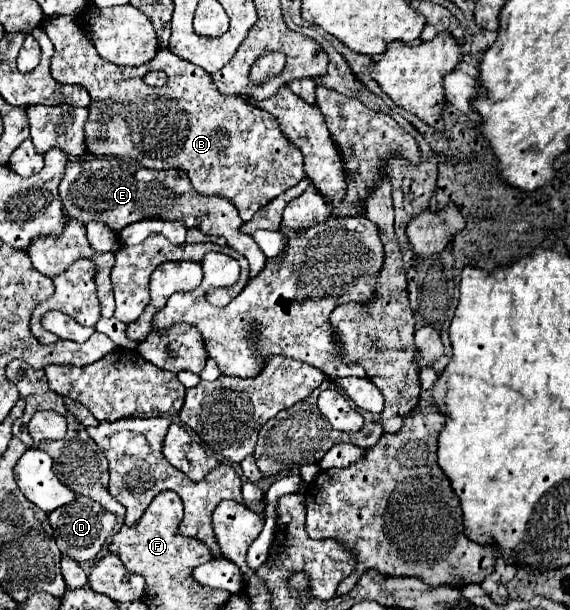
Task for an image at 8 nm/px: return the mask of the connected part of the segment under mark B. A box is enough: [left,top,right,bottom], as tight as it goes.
[39,16,305,222]

